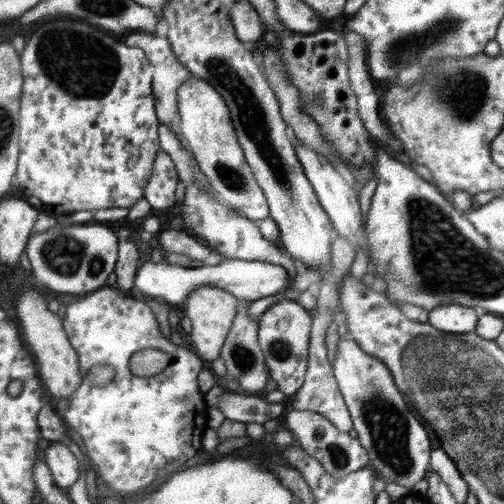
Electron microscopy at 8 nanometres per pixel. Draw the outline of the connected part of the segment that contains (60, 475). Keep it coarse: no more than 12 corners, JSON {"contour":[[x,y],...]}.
{"contour":[[55,440],[45,451],[57,487],[73,486],[83,469],[68,445]]}

